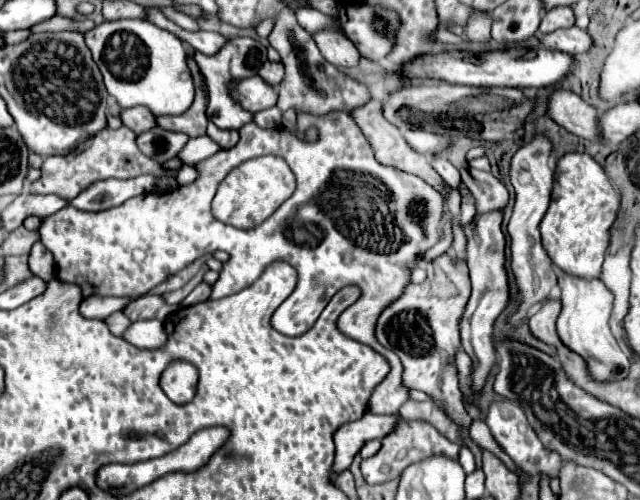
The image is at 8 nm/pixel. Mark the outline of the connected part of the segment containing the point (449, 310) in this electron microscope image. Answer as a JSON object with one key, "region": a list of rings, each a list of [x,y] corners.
{"region":[[[442,254],[428,264],[428,278],[422,284],[408,284],[400,298],[396,298],[378,318],[376,338],[382,346],[392,350],[404,366],[402,382],[406,388],[416,388],[426,392],[444,414],[458,426],[458,434],[468,450],[472,450],[476,468],[482,467],[482,450],[472,442],[468,428],[472,418],[464,408],[464,396],[458,388],[454,356],[460,348],[460,318],[470,296],[468,268],[452,254]]]}

